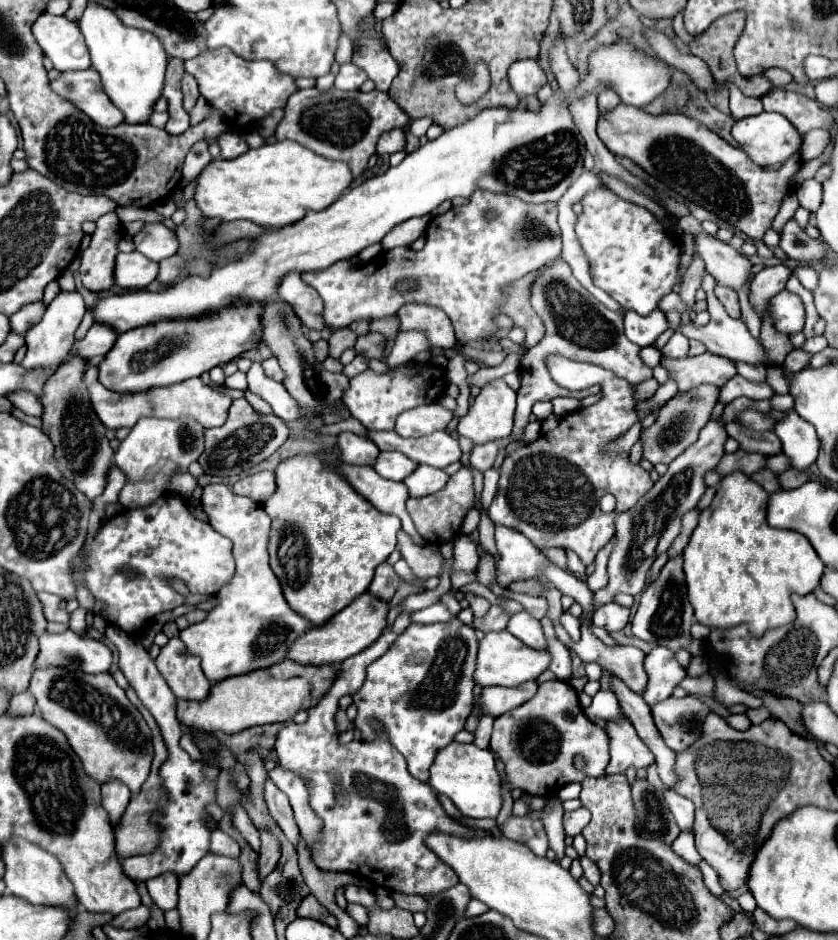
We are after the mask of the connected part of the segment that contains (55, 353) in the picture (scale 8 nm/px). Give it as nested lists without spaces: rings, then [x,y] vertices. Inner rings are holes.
[[[60,292],[48,304],[42,320],[28,330],[28,334],[26,334],[28,352],[22,360],[22,366],[28,368],[28,372],[32,372],[36,368],[44,368],[44,370],[50,370],[50,372],[52,372],[52,368],[56,370],[60,366],[60,362],[64,362],[64,358],[70,354],[72,344],[76,342],[74,332],[76,332],[78,324],[82,322],[84,312],[86,312],[86,306],[84,306],[84,300],[78,292]]]

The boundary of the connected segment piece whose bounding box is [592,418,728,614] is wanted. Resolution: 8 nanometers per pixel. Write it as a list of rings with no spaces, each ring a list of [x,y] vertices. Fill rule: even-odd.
[[[710,420],[702,430],[700,438],[676,460],[670,462],[668,472],[660,476],[658,482],[636,502],[634,508],[616,514],[616,532],[614,532],[614,550],[608,560],[608,584],[606,588],[594,592],[592,614],[602,606],[614,600],[616,594],[640,594],[646,588],[646,576],[658,554],[666,552],[676,536],[682,532],[682,516],[696,508],[702,498],[706,484],[704,474],[714,468],[724,456],[724,442],[728,434],[718,420]]]

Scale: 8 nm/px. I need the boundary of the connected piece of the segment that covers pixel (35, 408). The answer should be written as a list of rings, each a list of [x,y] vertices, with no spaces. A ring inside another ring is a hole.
[[[12,392],[6,396],[16,408],[30,416],[40,416],[40,400],[32,392]]]

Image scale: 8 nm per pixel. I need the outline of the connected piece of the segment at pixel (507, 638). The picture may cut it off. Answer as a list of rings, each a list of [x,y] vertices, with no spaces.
[[[488,632],[478,646],[478,658],[476,658],[476,670],[474,670],[474,682],[478,686],[518,686],[528,680],[536,680],[550,664],[550,652],[536,652],[532,648],[524,648],[516,636],[510,632]]]

